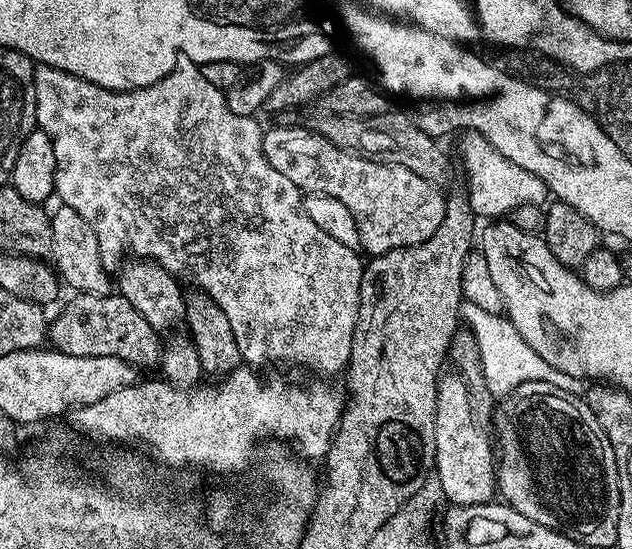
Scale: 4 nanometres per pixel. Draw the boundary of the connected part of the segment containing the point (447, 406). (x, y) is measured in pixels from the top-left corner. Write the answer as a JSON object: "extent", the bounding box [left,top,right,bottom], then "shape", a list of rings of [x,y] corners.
{"extent":[434,372,497,506],"shape":[[[458,372],[440,373],[437,384],[437,412],[435,413],[435,466],[434,477],[439,478],[443,489],[444,499],[453,506],[476,506],[482,502],[492,501],[497,494],[495,471],[496,461],[493,459],[493,442],[483,435],[479,427],[477,411],[471,400],[471,389],[467,387],[467,381]]]}

